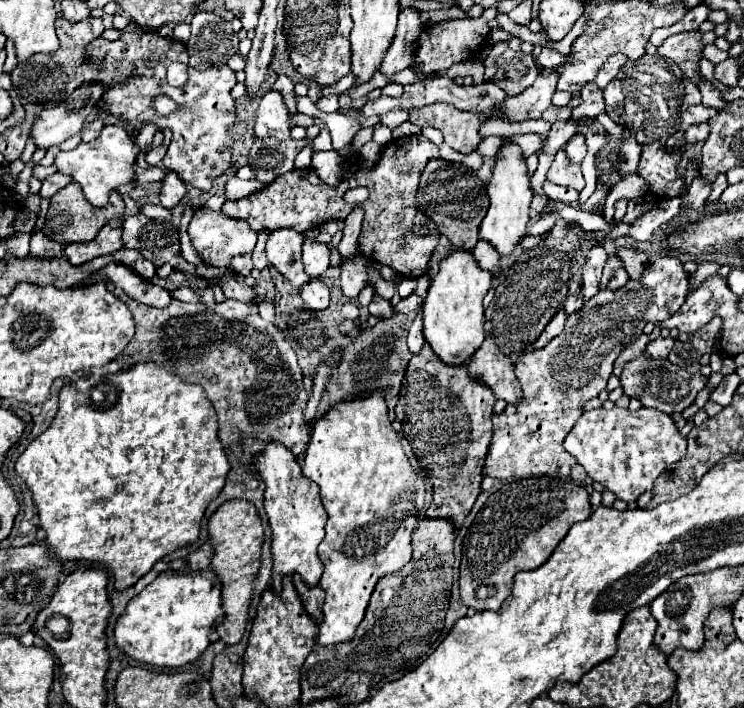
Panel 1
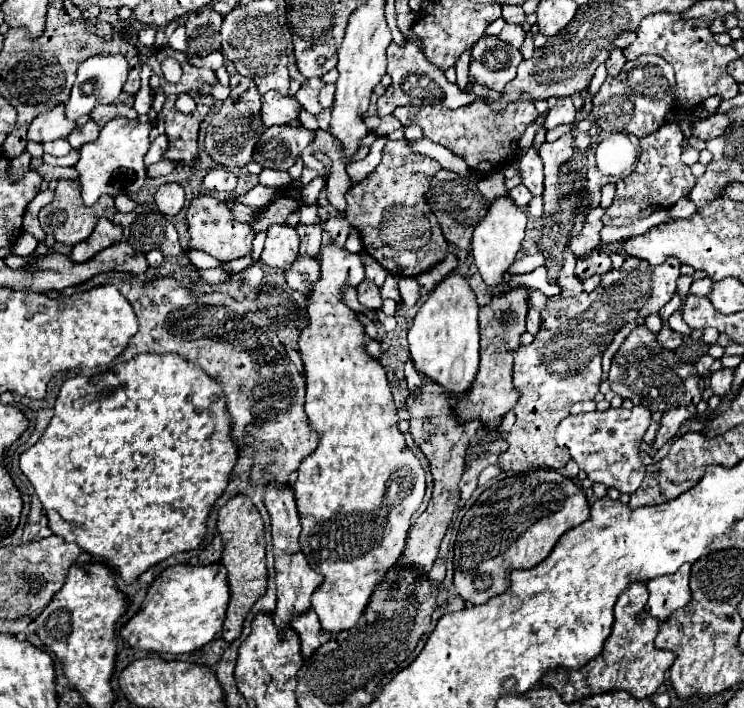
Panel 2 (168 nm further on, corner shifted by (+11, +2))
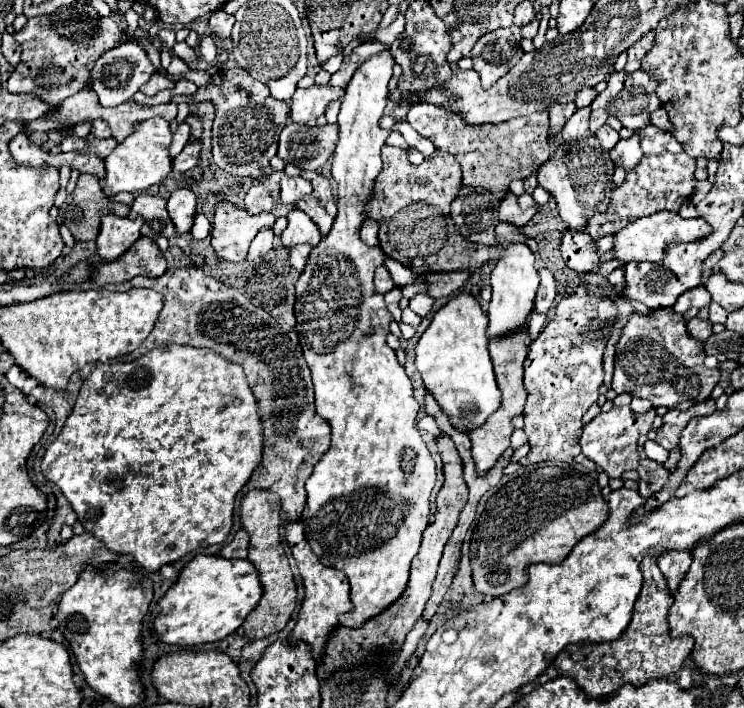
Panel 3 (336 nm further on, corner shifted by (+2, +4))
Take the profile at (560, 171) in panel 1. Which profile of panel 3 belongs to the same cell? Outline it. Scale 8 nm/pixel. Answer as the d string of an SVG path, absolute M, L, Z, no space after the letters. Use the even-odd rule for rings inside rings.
M589 107L577 109L561 129L561 143L579 141L589 131Z

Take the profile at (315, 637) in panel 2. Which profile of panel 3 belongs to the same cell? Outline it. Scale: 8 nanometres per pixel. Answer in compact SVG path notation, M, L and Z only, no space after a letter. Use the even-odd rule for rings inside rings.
M441 433L437 437L437 449L439 449L439 455L443 459L443 471L445 471L445 483L437 495L437 509L435 509L435 515L433 515L433 521L429 523L429 527L425 529L423 533L423 543L421 543L421 549L417 553L417 557L413 559L411 563L411 577L409 577L409 583L405 587L405 591L401 593L401 597L397 601L393 601L385 611L381 611L375 619L369 619L365 621L361 627L335 627L325 643L325 651L323 651L323 659L321 663L317 665L317 675L319 679L323 679L329 671L335 671L337 667L351 667L351 665L357 665L361 661L365 661L367 657L367 651L377 651L379 647L385 647L389 645L391 641L395 643L395 649L399 649L405 641L405 635L413 629L415 621L421 617L423 609L425 609L425 603L429 601L431 597L431 587L433 587L433 581L435 581L435 575L437 575L437 567L439 567L439 559L443 555L443 547L451 535L451 531L455 529L457 525L457 517L459 517L459 511L463 509L463 505L467 503L467 495L469 495L469 489L467 489L467 483L463 481L463 461L455 449L455 443L449 435Z

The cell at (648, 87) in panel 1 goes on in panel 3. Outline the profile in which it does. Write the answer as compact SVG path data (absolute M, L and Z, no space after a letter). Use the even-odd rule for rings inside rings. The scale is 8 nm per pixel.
M639 69L631 75L627 75L623 71L611 73L609 79L607 79L607 89L603 93L599 93L589 107L591 109L603 109L607 115L617 117L623 123L623 127L627 127L633 133L639 133L639 131L643 131L645 127L651 125L649 123L651 113L661 107L661 101L657 97L655 89L657 89L657 81L643 69Z

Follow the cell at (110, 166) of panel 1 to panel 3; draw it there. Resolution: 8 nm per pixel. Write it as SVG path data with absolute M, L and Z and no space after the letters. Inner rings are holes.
M153 117L145 123L137 123L133 133L127 139L123 139L109 157L105 157L107 175L105 175L103 193L107 197L113 197L121 191L141 193L151 185L163 181L169 175L171 161L173 161L167 153L169 143L171 143L171 131L169 131L169 123L163 117Z

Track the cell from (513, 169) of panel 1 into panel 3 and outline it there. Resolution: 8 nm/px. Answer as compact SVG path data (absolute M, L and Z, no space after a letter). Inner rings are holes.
M509 243L501 251L501 257L497 259L497 265L491 271L489 283L493 287L493 297L491 297L489 309L487 309L487 317L489 317L487 337L489 339L501 337L501 335L515 331L517 327L527 325L527 321L529 321L527 315L533 309L535 291L539 287L539 275L535 269L535 255L531 253L531 249L525 243Z

